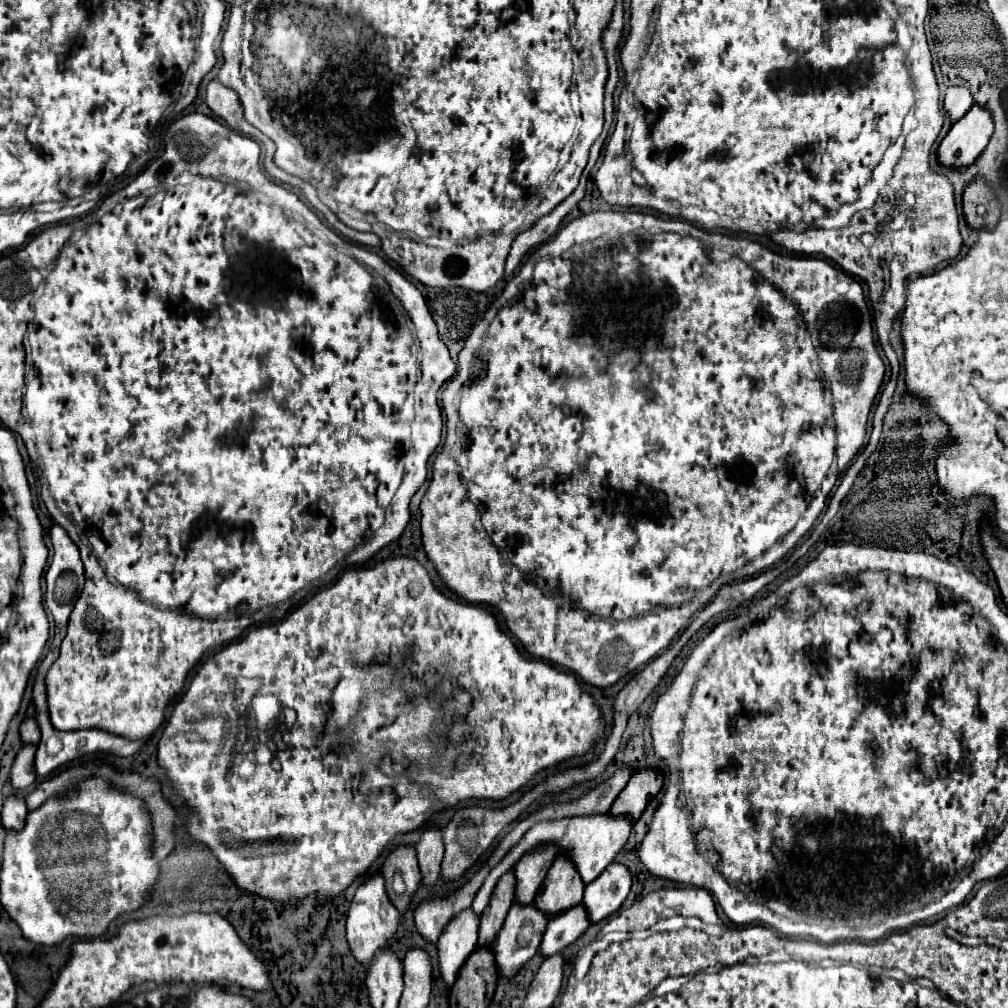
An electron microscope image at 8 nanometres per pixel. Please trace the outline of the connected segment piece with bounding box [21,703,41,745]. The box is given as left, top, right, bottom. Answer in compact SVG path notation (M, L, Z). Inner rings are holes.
M33 703L29 705L29 713L31 713L31 717L21 723L21 739L23 739L25 745L27 743L35 743L37 745L39 739L41 739L41 731L37 727L37 717L35 717L35 711L33 711Z

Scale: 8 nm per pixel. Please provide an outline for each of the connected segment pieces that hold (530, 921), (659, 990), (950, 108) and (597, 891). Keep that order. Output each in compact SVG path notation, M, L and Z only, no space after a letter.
M517 903L511 905L497 935L497 945L493 945L501 975L513 977L515 971L519 971L521 965L535 955L547 921L549 917L545 917L543 911L537 911L533 903L529 903L529 907L517 907Z
M677 975L675 978L664 979L651 993L646 996L645 999L648 1000L653 997L659 997L670 992L675 992L682 985L681 979L678 978L679 976L685 975Z
M951 85L951 87L947 87L943 107L945 107L945 111L949 113L949 117L953 121L961 119L971 109L971 105L973 105L973 97L971 97L969 87L965 87L965 85Z
M611 863L605 871L585 887L583 905L593 923L617 913L631 889L631 873L621 863Z

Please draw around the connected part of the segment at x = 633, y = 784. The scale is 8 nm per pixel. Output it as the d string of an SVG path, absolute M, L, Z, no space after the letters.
M637 769L621 795L615 799L611 807L611 815L631 815L637 821L647 807L647 803L659 793L663 787L663 773L659 769Z

